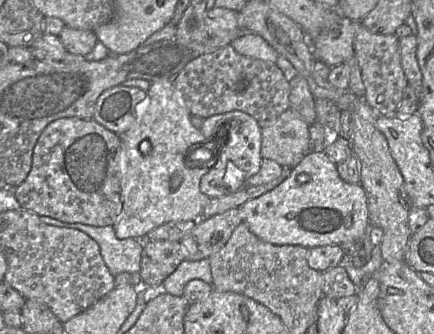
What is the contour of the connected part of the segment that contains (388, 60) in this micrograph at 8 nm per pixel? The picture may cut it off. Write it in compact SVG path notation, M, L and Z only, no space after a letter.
M356 23L354 56L361 69L366 102L382 115L396 115L403 91L408 86L408 80L401 65L399 38L395 34L374 33L361 23Z

